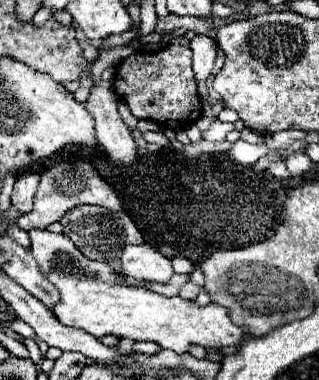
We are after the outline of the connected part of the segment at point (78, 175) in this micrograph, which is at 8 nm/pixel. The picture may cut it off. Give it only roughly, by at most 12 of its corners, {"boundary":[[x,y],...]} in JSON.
{"boundary":[[87,160],[41,172],[23,230],[47,228],[83,204],[121,210],[115,188]]}

